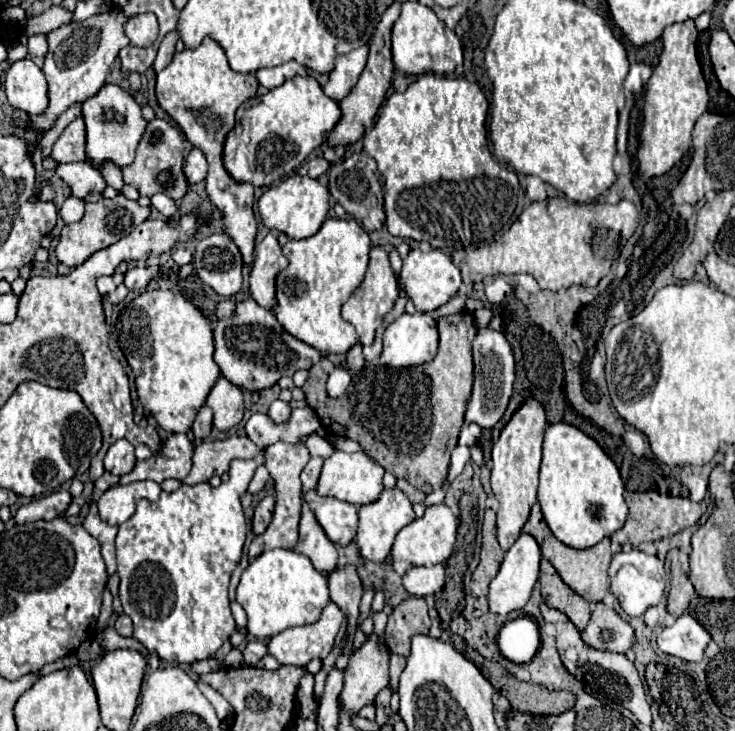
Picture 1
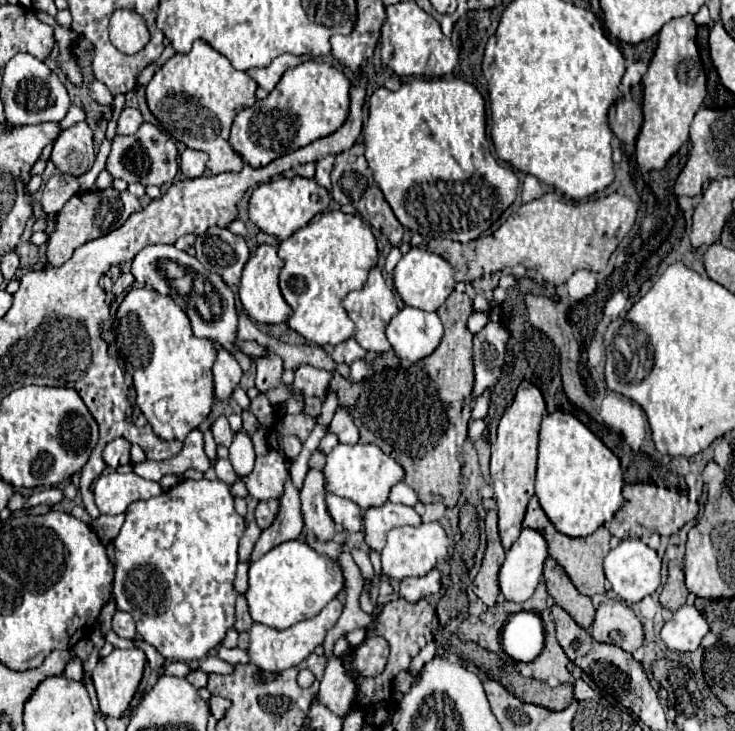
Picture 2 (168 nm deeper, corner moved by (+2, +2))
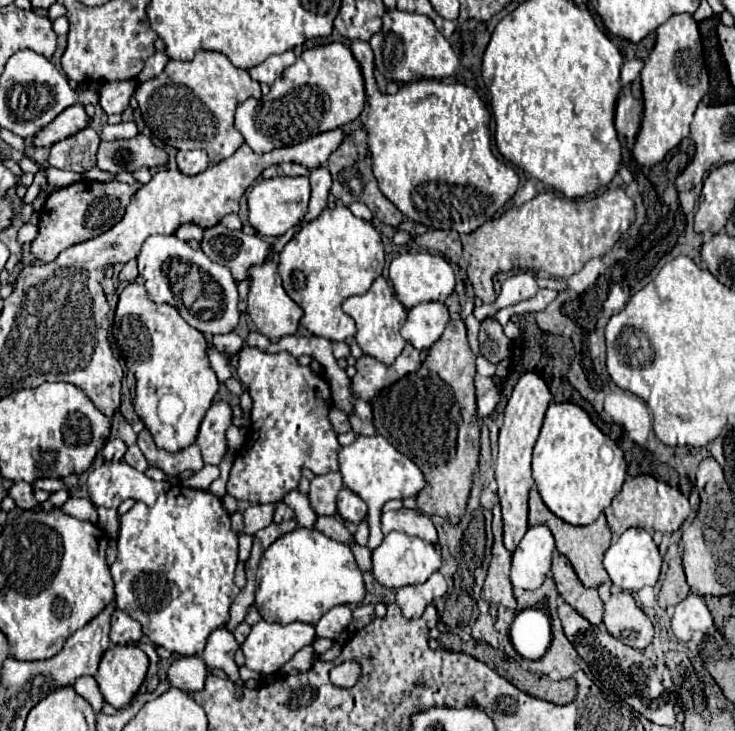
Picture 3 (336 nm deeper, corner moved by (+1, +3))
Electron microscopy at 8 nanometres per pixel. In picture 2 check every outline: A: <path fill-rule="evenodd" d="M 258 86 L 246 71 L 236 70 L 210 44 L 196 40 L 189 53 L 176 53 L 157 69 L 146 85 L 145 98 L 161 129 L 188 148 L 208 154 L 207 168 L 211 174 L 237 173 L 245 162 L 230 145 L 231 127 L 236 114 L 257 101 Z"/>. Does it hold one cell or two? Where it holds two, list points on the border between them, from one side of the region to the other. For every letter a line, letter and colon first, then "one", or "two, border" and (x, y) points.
A: one

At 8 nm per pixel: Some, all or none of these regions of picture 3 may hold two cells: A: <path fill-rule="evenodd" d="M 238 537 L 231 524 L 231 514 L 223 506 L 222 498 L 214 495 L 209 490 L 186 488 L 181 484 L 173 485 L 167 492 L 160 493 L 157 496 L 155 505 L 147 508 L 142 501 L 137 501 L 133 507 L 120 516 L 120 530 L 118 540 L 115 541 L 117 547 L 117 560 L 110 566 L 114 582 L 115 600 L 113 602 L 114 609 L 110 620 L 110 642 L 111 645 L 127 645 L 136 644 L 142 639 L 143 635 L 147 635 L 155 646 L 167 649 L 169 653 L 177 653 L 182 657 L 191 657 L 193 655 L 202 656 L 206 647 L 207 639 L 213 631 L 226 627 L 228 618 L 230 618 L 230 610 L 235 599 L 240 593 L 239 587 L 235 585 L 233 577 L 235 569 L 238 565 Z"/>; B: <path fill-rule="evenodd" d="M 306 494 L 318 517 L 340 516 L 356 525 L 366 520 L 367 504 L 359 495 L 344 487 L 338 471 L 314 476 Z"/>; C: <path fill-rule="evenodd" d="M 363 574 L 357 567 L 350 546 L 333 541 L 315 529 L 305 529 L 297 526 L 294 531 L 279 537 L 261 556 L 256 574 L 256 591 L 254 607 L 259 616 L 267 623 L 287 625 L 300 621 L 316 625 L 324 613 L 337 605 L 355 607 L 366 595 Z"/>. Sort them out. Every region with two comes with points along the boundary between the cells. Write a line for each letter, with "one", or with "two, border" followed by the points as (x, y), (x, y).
A: two, border (116, 608), (120, 608), (134, 618), (144, 634)
B: two, border (343, 485), (336, 494), (335, 513), (337, 515)
C: one

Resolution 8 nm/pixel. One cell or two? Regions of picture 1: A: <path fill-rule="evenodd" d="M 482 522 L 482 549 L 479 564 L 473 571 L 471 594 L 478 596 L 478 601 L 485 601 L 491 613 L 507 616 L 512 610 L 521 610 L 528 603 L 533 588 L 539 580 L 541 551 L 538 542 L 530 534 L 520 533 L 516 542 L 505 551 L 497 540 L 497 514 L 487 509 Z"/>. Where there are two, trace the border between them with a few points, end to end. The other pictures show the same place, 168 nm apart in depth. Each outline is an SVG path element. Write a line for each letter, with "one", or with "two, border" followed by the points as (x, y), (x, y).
A: two, border (505, 551), (497, 572), (488, 584), (485, 601)

